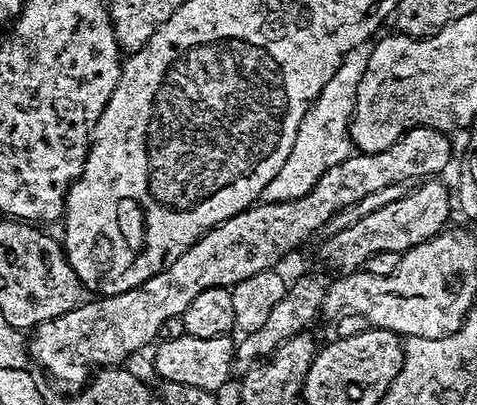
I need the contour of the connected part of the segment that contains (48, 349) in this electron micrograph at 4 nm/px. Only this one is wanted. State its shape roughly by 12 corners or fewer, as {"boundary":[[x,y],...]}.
{"boundary":[[447,132],[352,153],[304,197],[255,202],[145,285],[38,324],[60,382],[125,364],[204,289],[277,268],[336,212],[441,176]]}

